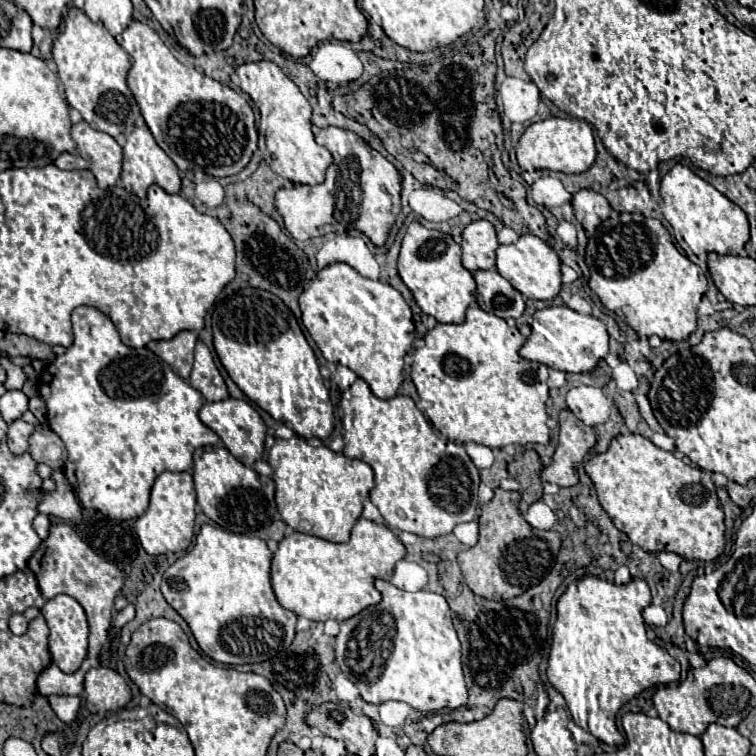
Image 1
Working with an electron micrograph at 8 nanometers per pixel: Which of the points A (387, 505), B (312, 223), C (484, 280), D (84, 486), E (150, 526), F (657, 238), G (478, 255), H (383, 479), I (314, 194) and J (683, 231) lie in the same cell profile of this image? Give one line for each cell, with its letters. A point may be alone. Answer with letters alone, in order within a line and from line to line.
A H
B I
C
D
E
F
G
J

